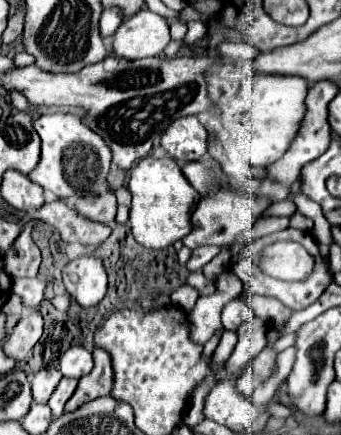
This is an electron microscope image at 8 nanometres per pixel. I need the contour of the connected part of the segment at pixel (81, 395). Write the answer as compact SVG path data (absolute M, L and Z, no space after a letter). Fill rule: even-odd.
M94 349L94 369L90 375L80 379L78 389L66 403L64 411L74 411L88 401L108 395L112 391L112 381L114 381L114 373L110 365L110 355L102 349Z

